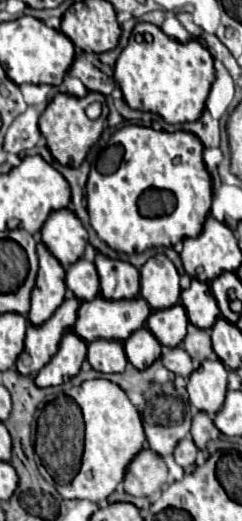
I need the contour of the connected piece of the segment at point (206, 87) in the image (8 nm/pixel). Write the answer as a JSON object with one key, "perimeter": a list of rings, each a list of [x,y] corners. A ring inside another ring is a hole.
{"perimeter":[[[148,22],[136,24],[128,46],[118,56],[114,68],[114,78],[124,94],[124,102],[134,110],[158,114],[168,124],[196,122],[202,116],[214,74],[212,56],[198,40],[180,44]]]}

